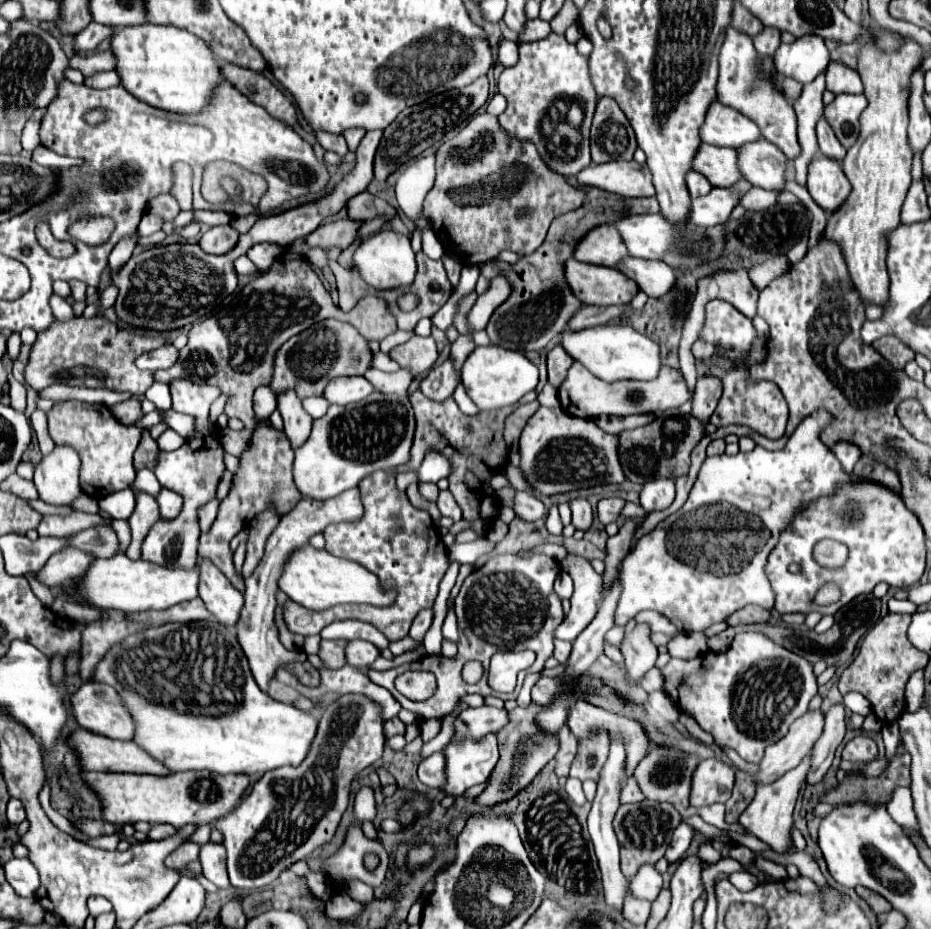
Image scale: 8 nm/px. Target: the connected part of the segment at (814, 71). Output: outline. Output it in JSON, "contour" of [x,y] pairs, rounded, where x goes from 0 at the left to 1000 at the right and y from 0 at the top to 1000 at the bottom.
{"contour":[[[863,38],[854,46],[839,48],[830,61],[832,76],[858,89],[871,89],[890,70],[890,55],[882,40]]]}

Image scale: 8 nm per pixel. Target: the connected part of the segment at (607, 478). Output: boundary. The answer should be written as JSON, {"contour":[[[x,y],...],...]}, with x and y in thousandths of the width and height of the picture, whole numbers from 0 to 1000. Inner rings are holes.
{"contour":[[[581,438],[564,457],[557,475],[560,505],[575,531],[596,533],[652,520],[669,520],[663,494],[663,468],[646,464],[631,451],[611,449],[603,438]]]}

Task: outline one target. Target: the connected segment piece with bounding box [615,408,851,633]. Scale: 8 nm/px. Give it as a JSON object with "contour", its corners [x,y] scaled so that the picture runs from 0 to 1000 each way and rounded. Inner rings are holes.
{"contour":[[[881,439],[858,455],[854,466],[847,470],[843,483],[826,485],[813,479],[805,488],[794,485],[792,490],[759,492],[740,531],[738,541],[725,554],[710,561],[699,574],[691,576],[682,584],[678,595],[671,600],[665,617],[667,643],[661,656],[661,673],[671,675],[686,658],[701,656],[712,660],[731,681],[740,681],[740,679],[755,681],[764,673],[777,671],[785,660],[798,656],[800,651],[815,651],[820,656],[830,656],[832,638],[828,634],[828,628],[824,625],[822,608],[824,608],[824,600],[828,597],[828,591],[832,591],[837,582],[841,567],[845,569],[845,565],[852,561],[856,550],[875,541],[880,535],[897,533],[901,522],[908,522],[914,516],[914,511],[908,509],[908,505],[903,503],[901,494],[880,473],[880,468],[893,452],[892,443]]]}

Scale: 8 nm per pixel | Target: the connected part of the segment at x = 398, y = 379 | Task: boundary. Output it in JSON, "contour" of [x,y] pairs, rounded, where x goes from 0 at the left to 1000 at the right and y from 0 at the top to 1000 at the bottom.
{"contour":[[[396,397],[392,402],[392,408],[401,412],[401,417],[409,423],[424,423],[424,425],[437,425],[437,419],[444,410],[439,397],[429,397],[424,402],[414,402],[407,397]]]}

